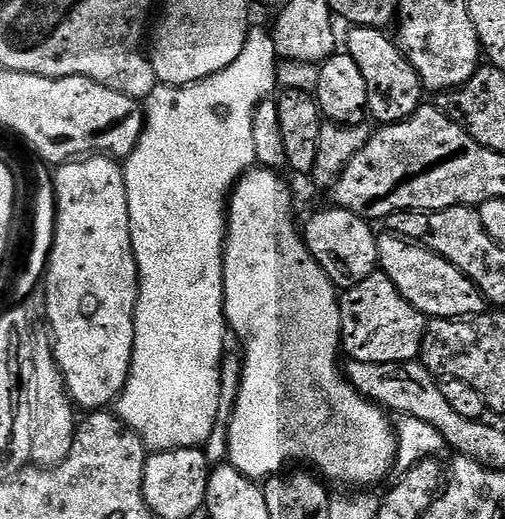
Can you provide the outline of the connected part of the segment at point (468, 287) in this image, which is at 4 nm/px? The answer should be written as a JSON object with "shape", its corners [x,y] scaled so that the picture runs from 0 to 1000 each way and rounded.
{"shape":[[[778,451],[749,455],[749,505],[752,522],[792,559],[814,590],[846,613],[903,617],[925,609],[952,609],[964,599],[966,580],[954,561],[903,513],[832,470]]]}

